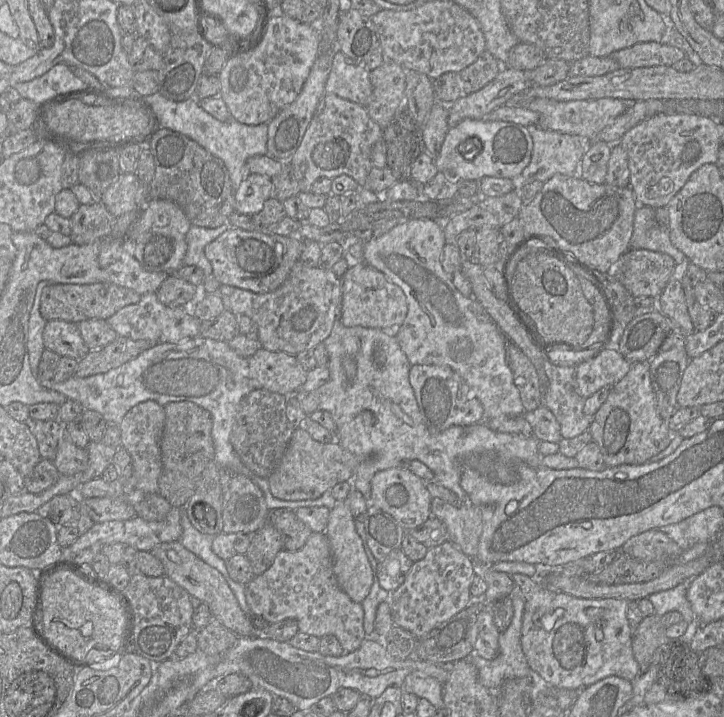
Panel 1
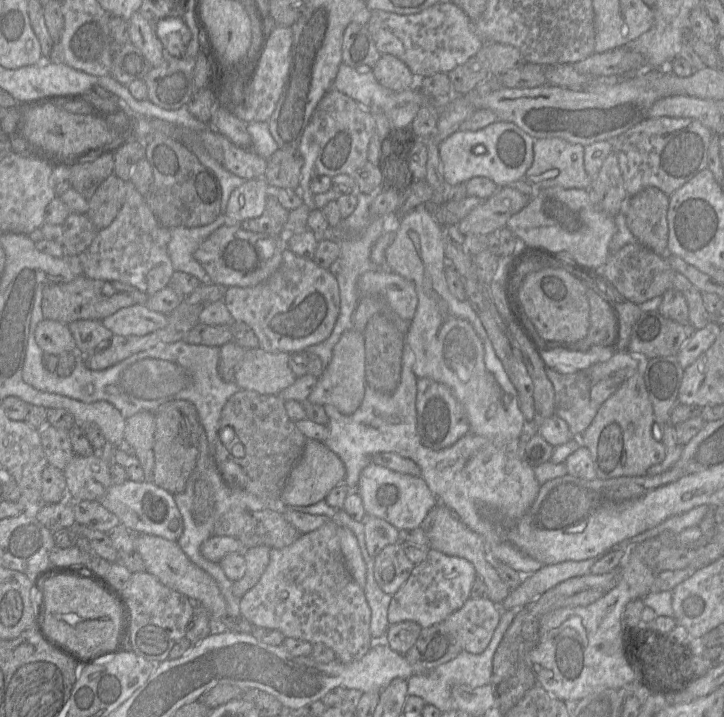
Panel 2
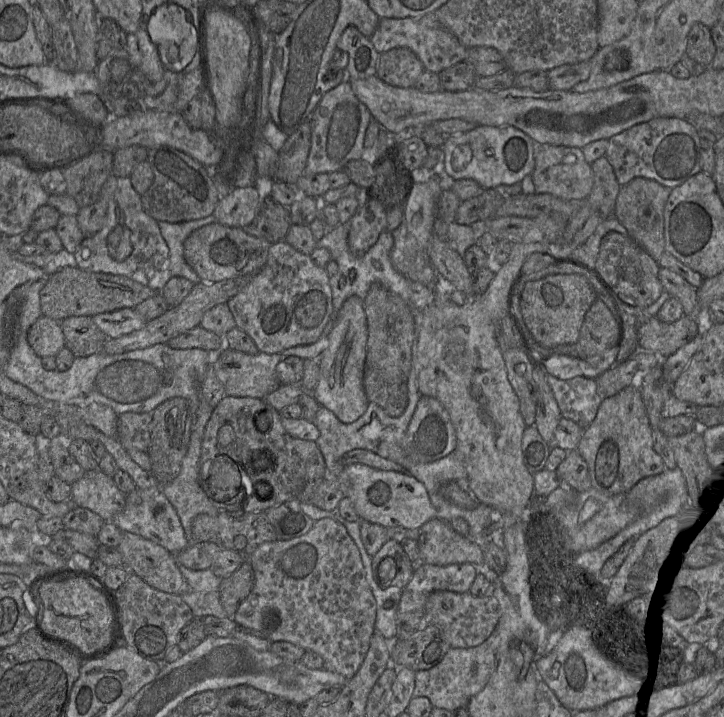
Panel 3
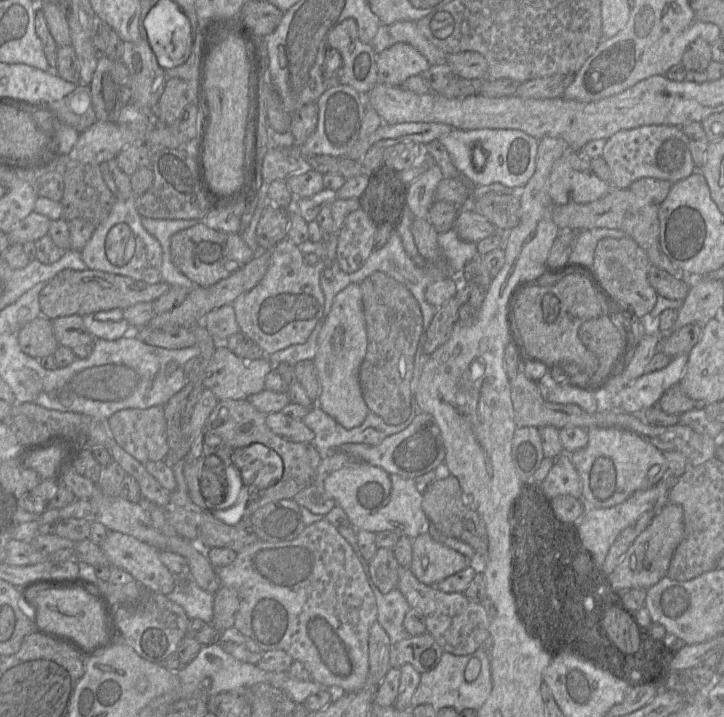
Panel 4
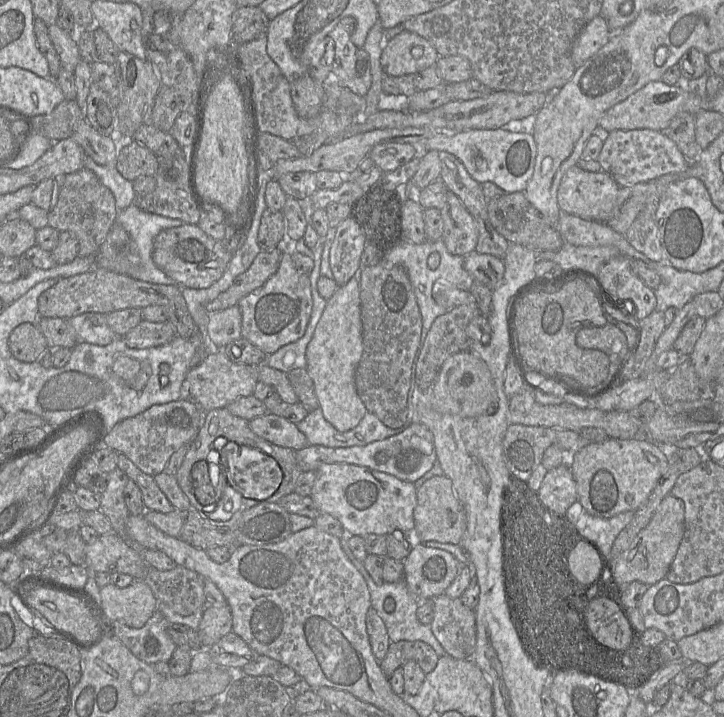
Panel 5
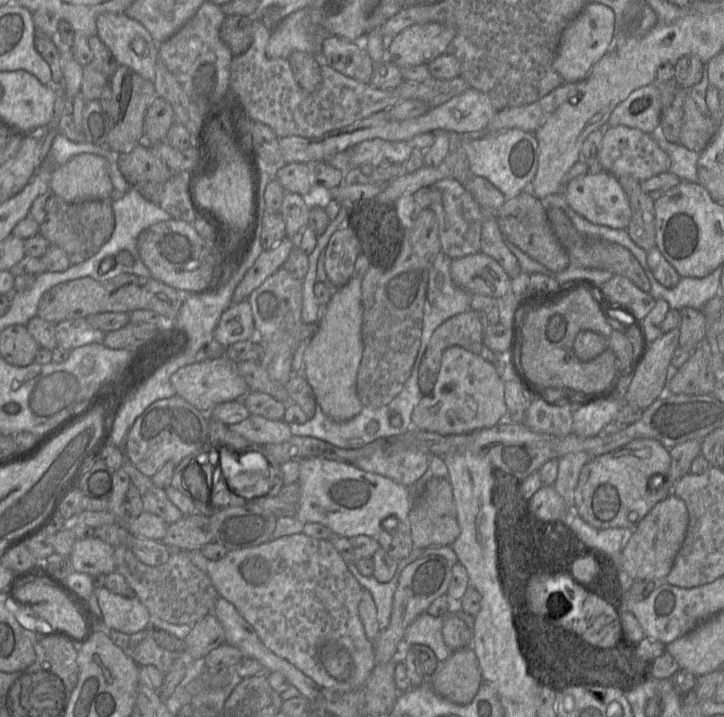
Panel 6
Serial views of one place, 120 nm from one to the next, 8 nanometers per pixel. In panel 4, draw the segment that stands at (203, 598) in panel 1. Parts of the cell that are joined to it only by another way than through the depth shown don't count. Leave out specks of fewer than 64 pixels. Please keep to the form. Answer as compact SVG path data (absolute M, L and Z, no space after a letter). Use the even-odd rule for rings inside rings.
M113 530L99 546L110 566L129 572L142 586L164 595L174 590L176 576L162 563L156 547Z

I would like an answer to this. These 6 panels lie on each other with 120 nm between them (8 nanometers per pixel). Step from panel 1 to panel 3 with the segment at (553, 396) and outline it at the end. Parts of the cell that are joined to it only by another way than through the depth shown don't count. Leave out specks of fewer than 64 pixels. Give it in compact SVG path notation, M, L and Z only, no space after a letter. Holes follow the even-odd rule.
M546 374L546 380L557 401L561 416L581 428L587 428L595 419L602 402L597 393L596 380L583 376L562 380Z

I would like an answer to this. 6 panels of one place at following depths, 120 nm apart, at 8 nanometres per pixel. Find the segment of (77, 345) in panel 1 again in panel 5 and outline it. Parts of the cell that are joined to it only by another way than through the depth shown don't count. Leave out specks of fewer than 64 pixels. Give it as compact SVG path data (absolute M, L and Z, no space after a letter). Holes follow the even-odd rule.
M22 323L11 332L8 346L12 355L19 361L31 363L47 349L47 341L36 323Z

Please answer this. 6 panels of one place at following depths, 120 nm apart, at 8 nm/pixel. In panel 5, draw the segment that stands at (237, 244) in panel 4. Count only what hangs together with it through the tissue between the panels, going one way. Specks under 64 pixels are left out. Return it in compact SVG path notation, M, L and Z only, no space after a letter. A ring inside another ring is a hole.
M183 224L162 230L153 241L152 259L155 265L168 277L178 283L179 287L202 289L210 287L225 272L232 253L225 247L225 242L217 241L208 236L197 224Z

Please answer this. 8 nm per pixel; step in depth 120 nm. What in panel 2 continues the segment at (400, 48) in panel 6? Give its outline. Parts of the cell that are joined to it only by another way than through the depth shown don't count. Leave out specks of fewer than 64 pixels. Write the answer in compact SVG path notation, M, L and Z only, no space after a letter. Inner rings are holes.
M383 54L372 72L376 80L390 90L417 88L418 79L403 61L393 55Z

